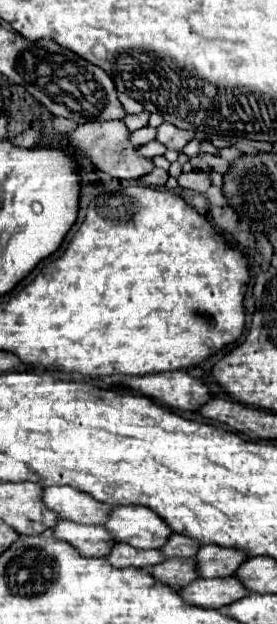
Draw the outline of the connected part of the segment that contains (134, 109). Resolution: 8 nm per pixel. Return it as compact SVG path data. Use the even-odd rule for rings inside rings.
M119 93L118 98L127 114L138 114L144 110L142 104L131 97L128 97L126 93Z

